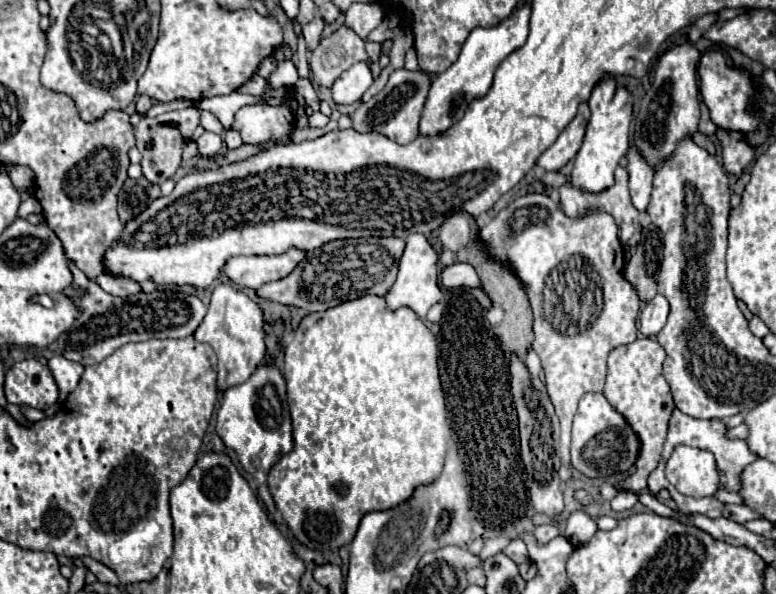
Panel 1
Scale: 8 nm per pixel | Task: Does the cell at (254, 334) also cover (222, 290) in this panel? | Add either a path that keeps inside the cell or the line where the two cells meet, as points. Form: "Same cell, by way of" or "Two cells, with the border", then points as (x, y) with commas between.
Same cell, by way of (243, 333), (232, 301)

